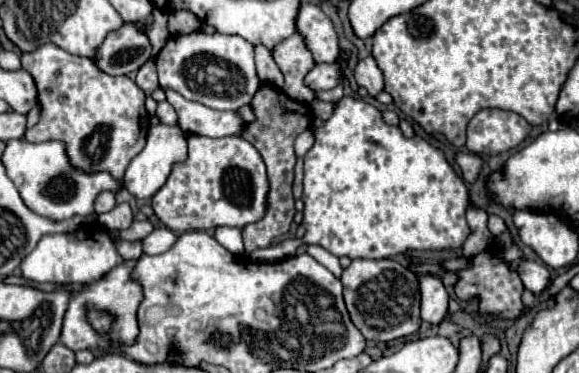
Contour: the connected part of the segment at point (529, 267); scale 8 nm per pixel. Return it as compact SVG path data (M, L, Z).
M522 262L518 268L518 274L524 282L524 288L534 292L534 294L542 294L548 286L550 286L550 272L544 264L540 262Z

